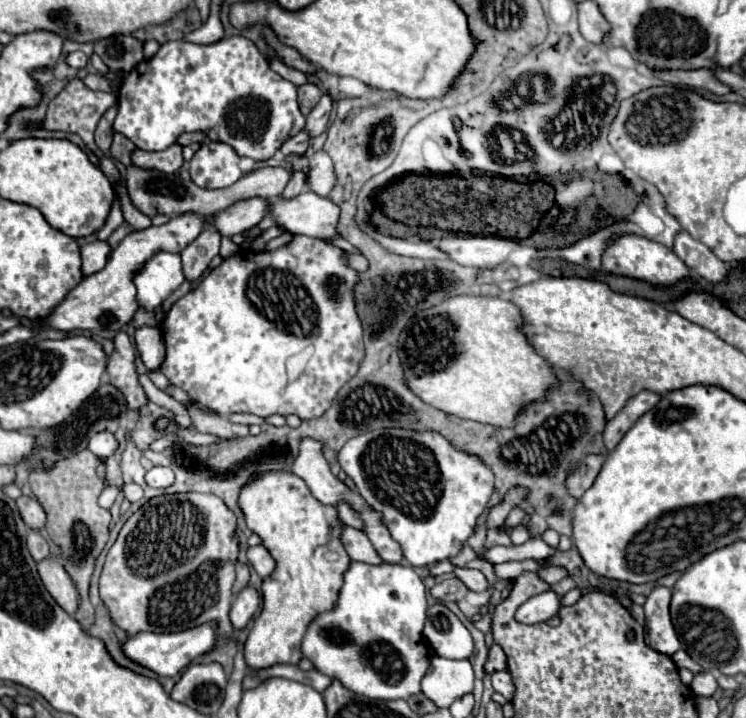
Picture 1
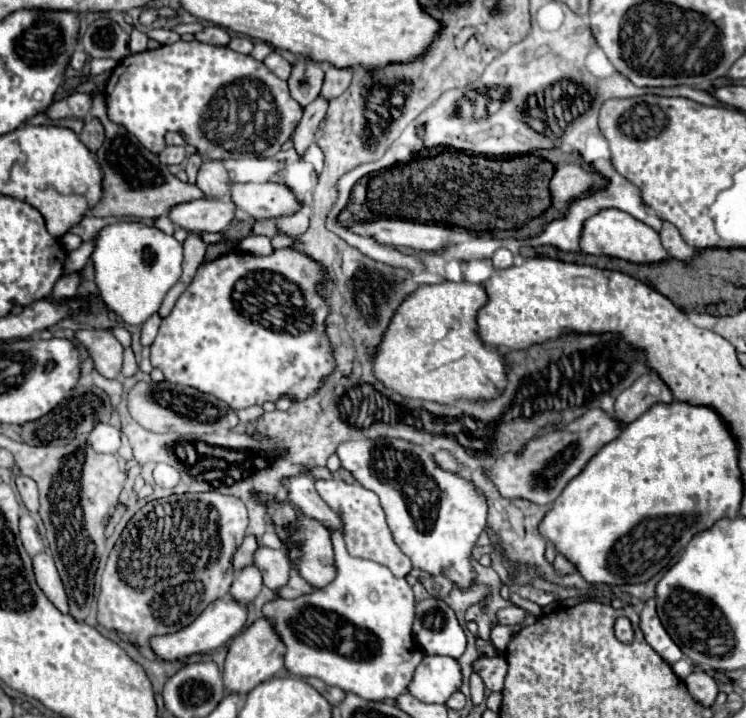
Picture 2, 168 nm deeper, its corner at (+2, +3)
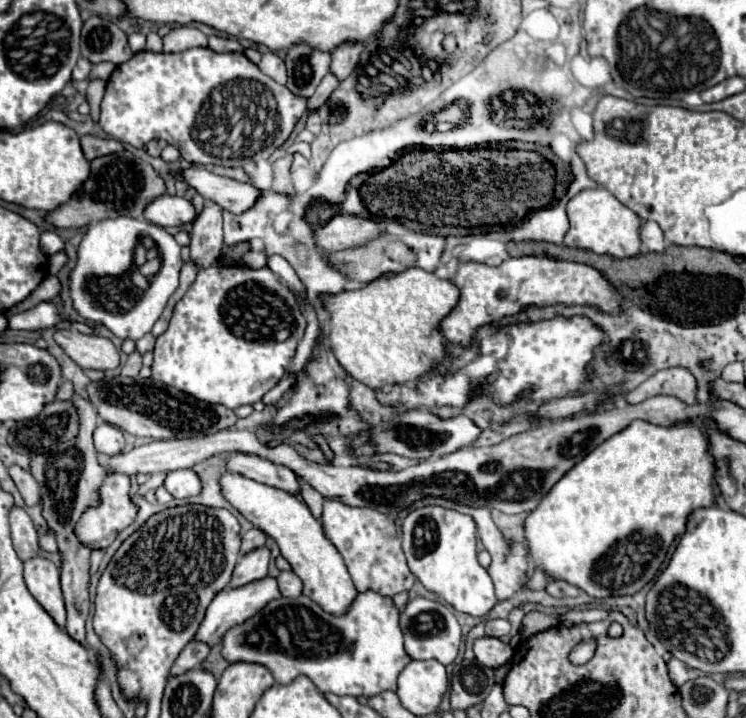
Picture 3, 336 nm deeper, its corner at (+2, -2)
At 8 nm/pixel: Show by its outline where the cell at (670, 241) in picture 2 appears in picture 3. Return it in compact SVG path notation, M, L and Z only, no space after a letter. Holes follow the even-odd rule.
M643 221L639 227L639 239L641 239L641 247L645 247L647 251L665 251L667 243L663 237L661 227L655 221Z

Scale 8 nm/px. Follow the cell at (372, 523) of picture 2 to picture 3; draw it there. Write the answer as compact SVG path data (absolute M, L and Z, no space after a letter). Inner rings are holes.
M325 499L321 525L325 537L341 553L359 593L375 591L381 593L381 597L393 597L413 587L415 577L405 563L401 549L401 521L397 517L383 515L365 507L347 507L335 499Z

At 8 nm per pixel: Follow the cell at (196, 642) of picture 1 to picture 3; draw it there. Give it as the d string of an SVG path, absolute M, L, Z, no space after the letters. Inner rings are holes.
M263 577L263 579L257 579L257 581L251 581L249 585L243 585L241 589L223 589L221 593L217 593L217 597L213 599L213 603L209 605L207 609L207 615L197 631L197 639L199 641L205 641L209 645L215 645L221 641L221 637L225 635L227 629L231 629L233 625L241 625L245 623L249 617L253 617L255 613L259 613L269 601L273 599L279 599L281 597L281 591L279 591L279 585L277 585L277 579L275 577Z

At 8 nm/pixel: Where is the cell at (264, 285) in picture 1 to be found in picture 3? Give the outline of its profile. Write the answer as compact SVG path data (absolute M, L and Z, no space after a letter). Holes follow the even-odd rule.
M217 263L209 269L201 269L185 297L175 305L169 329L157 337L151 371L157 381L165 381L165 385L173 385L175 389L211 405L225 405L229 409L253 405L283 379L303 333L305 317L299 309L297 297L289 287L279 283L269 267L247 269L243 265L229 267Z

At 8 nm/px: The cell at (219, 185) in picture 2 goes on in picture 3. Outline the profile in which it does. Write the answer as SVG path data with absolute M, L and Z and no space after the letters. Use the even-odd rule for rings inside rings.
M207 203L203 213L195 221L191 229L191 245L189 257L197 265L197 269L207 269L215 265L223 247L223 219L221 207L215 203Z

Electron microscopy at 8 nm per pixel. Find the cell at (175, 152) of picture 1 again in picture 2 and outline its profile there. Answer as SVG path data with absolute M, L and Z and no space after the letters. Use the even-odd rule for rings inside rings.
M167 146L161 156L159 156L161 164L171 166L171 164L181 164L185 160L185 148L183 146Z

